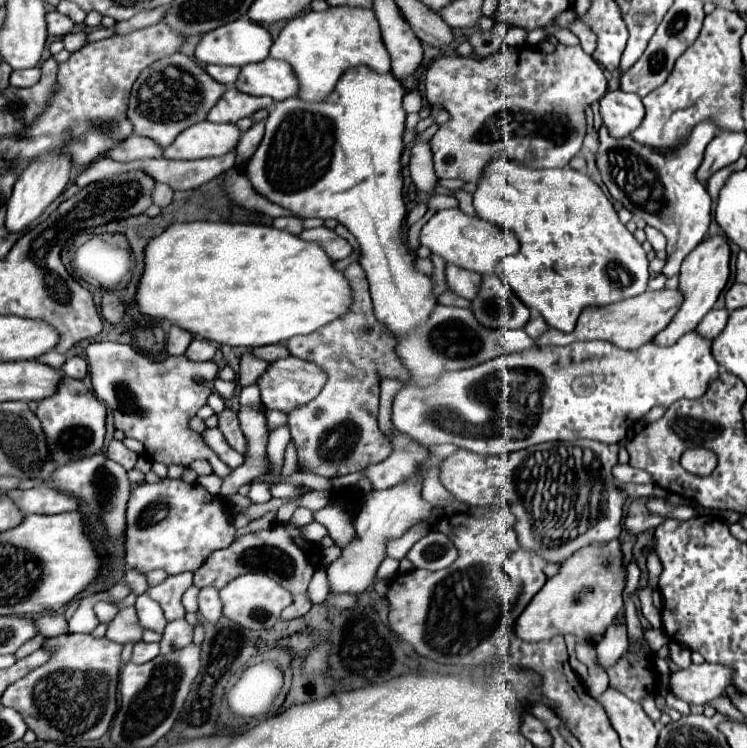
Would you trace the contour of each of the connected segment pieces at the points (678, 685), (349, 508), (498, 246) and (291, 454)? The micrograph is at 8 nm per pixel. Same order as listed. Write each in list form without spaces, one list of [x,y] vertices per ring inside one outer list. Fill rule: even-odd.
[[[689,665],[669,675],[671,693],[689,705],[709,703],[723,695],[727,685],[731,685],[731,669],[723,669],[723,665]]]
[[[349,491],[349,493],[339,495],[333,503],[323,507],[321,511],[315,511],[315,521],[319,521],[321,525],[327,527],[329,535],[335,539],[335,543],[339,547],[349,545],[351,539],[355,537],[353,501],[355,501],[355,495]]]
[[[443,209],[437,211],[421,229],[421,245],[425,245],[433,255],[439,255],[445,263],[457,265],[461,269],[475,271],[479,275],[489,275],[495,271],[497,263],[505,255],[515,255],[519,243],[511,233],[499,229],[499,225],[483,221],[479,217],[469,217],[461,209]]]
[[[289,441],[285,447],[285,465],[283,465],[283,475],[291,475],[297,469],[297,451],[295,451],[295,443]]]

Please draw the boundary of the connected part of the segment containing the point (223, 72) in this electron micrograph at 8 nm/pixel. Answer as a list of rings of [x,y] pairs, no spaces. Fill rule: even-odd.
[[[207,65],[205,69],[207,69],[207,73],[209,73],[215,81],[219,81],[219,83],[223,83],[223,85],[233,85],[233,83],[237,81],[237,75],[239,75],[239,67]]]

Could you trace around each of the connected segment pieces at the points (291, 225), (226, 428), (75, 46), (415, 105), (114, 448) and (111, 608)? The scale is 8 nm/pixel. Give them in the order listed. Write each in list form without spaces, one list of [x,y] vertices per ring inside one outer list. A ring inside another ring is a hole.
[[[279,217],[273,221],[273,227],[275,229],[283,229],[283,231],[289,231],[293,235],[299,235],[303,231],[303,219],[299,217]]]
[[[223,409],[221,413],[217,413],[217,417],[219,417],[219,425],[217,425],[217,427],[219,427],[221,433],[225,435],[227,443],[229,443],[235,451],[239,451],[241,455],[245,455],[245,453],[247,453],[247,439],[245,439],[245,435],[243,435],[241,427],[239,427],[237,413],[231,411],[231,409]]]
[[[85,32],[69,33],[63,38],[64,48],[75,53],[86,44],[87,34]]]
[[[415,85],[413,87],[413,91],[409,91],[409,95],[405,95],[405,99],[403,99],[403,107],[405,107],[405,111],[407,113],[419,113],[419,109],[421,109],[421,89]]]
[[[113,439],[113,441],[109,443],[107,457],[109,457],[111,461],[115,461],[115,463],[123,465],[123,467],[129,471],[129,469],[133,469],[133,467],[135,467],[135,461],[137,461],[137,457],[139,457],[139,455],[137,455],[137,453],[133,453],[133,451],[129,451],[121,441]]]
[[[104,601],[97,602],[93,609],[100,622],[110,622],[119,611],[116,605]]]

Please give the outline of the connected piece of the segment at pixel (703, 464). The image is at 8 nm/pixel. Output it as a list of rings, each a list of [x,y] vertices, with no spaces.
[[[697,447],[697,449],[689,449],[683,453],[681,457],[681,465],[683,469],[687,469],[689,473],[695,475],[709,475],[711,469],[715,469],[717,465],[717,455],[705,447]]]

